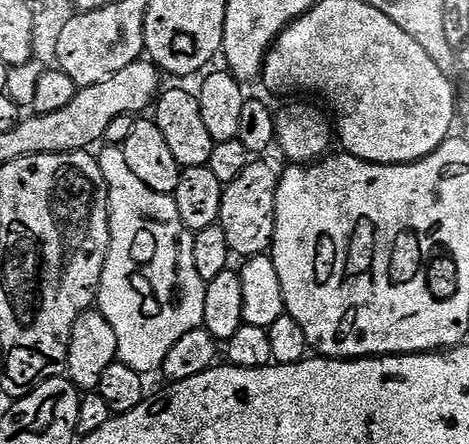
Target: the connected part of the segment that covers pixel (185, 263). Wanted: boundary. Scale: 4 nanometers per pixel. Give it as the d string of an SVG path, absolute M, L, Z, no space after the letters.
M123 147L100 150L102 178L108 183L110 246L100 279L98 311L118 334L119 363L141 374L159 373L174 342L204 323L206 281L194 267L194 234L182 222L175 199L150 190L126 166Z

